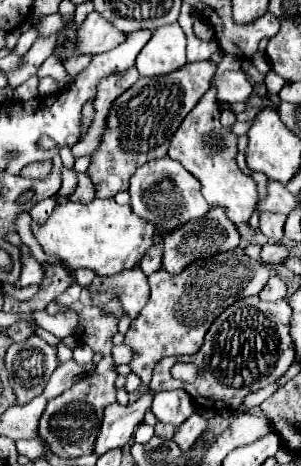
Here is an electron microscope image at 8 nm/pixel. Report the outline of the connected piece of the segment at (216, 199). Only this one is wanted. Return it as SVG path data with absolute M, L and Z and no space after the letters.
M209 89L175 131L175 137L169 145L169 157L177 159L189 173L193 173L201 181L203 197L211 207L223 207L227 217L235 225L239 225L247 223L251 213L255 211L257 183L237 167L237 137L231 133L231 129L219 123L219 113L221 109L215 99L215 89Z

